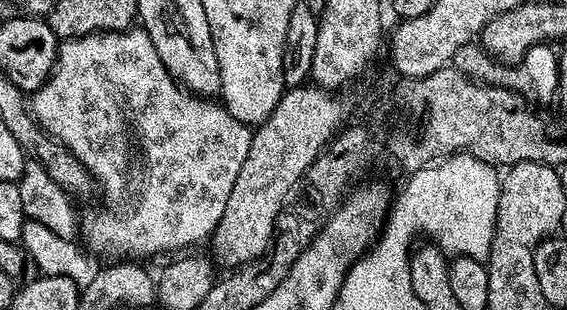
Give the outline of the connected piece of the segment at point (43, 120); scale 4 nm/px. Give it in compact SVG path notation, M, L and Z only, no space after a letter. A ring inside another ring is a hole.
M130 28L112 35L113 50L97 36L82 36L68 43L69 50L57 55L51 77L31 98L31 110L41 129L56 138L84 164L93 175L99 190L109 201L109 210L101 210L83 222L83 242L90 251L122 250L122 255L157 254L160 250L177 250L201 238L197 222L189 218L205 202L206 231L219 224L227 196L235 188L235 176L247 160L253 139L250 127L231 116L224 105L201 106L194 95L186 92L159 60L155 44L141 28ZM137 218L153 219L149 224Z

